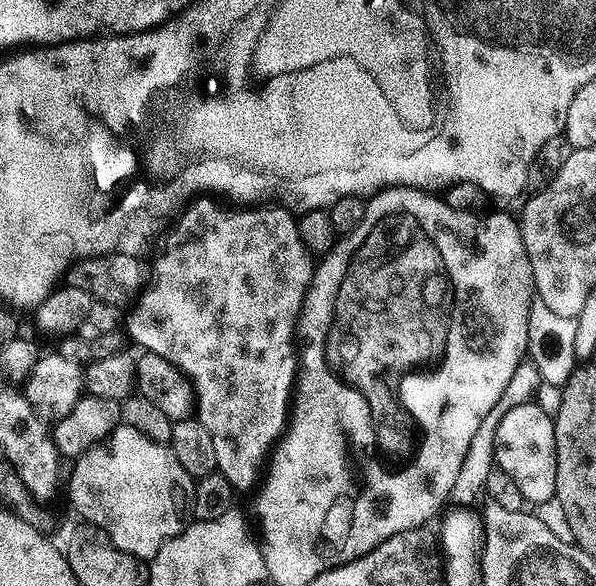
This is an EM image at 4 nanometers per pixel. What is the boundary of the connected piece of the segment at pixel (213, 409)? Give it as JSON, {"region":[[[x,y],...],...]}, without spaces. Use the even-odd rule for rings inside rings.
{"region":[[[197,199],[192,202],[176,218],[175,224],[177,226],[174,227],[173,230],[169,233],[169,238],[165,241],[165,246],[161,249],[161,254],[158,255],[157,258],[154,259],[153,265],[151,261],[151,276],[148,278],[147,284],[144,289],[141,291],[141,296],[137,298],[136,301],[132,302],[131,308],[128,310],[129,318],[125,321],[125,329],[124,332],[127,334],[129,332],[129,337],[134,341],[135,344],[138,345],[138,350],[154,353],[155,355],[159,355],[163,359],[167,359],[173,365],[176,365],[178,369],[181,370],[182,373],[185,374],[186,377],[189,378],[191,382],[192,392],[197,392],[197,413],[195,413],[196,420],[201,421],[203,423],[203,427],[207,427],[207,435],[211,435],[211,444],[215,447],[215,459],[217,460],[217,469],[222,473],[222,475],[229,480],[230,485],[234,487],[240,487],[240,485],[247,485],[251,481],[251,477],[255,471],[253,467],[253,461],[257,461],[260,459],[261,455],[266,451],[266,453],[270,450],[270,447],[278,440],[278,437],[281,435],[284,427],[287,423],[287,412],[289,409],[289,404],[291,401],[291,392],[295,387],[295,378],[297,376],[297,371],[299,368],[298,358],[295,356],[294,350],[293,353],[289,350],[289,337],[291,341],[291,334],[295,329],[295,314],[298,312],[301,299],[303,296],[303,292],[308,288],[309,282],[313,278],[313,270],[315,268],[314,262],[311,260],[311,255],[307,249],[304,248],[300,243],[300,237],[297,234],[297,221],[295,220],[294,214],[290,212],[290,210],[284,207],[229,207],[233,209],[224,209],[216,200],[213,199]]]}

